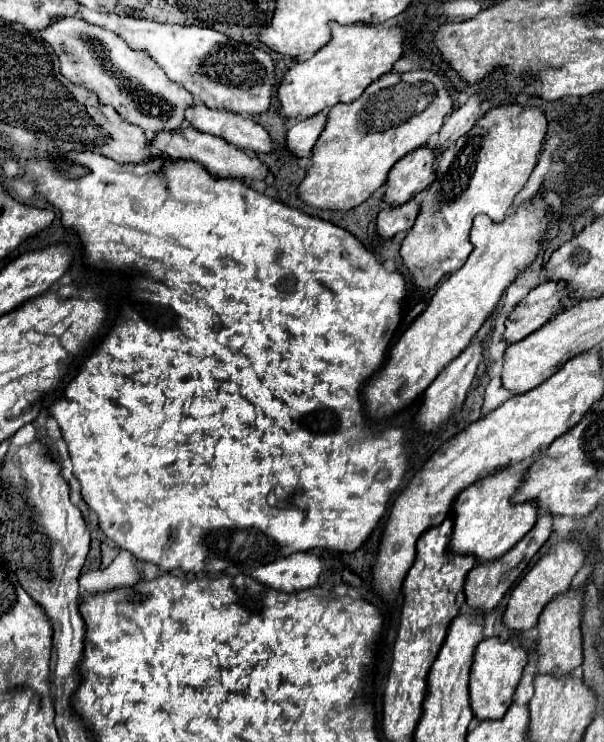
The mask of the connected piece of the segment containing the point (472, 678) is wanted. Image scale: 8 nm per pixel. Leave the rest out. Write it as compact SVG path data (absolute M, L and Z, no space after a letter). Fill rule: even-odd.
M493 636L477 644L469 672L469 702L473 716L477 720L499 720L507 712L525 664L527 664L527 652L523 648L513 648L511 640L501 644Z

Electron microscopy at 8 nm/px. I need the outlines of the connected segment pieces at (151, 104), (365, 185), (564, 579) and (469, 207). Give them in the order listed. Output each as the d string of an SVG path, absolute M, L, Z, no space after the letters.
M77 16L51 20L49 28L41 30L41 38L55 50L61 62L61 76L97 92L103 104L111 104L129 124L143 128L147 134L163 128L181 128L185 110L195 104L193 96L179 84L171 82L145 52L131 50L117 34L83 24Z
M415 70L405 74L385 74L369 84L357 100L335 104L329 114L321 112L295 122L287 130L285 148L297 158L309 158L311 154L311 166L297 186L297 196L307 206L321 210L347 212L357 208L383 186L387 172L395 162L421 148L429 136L439 132L451 110L451 96L443 78L429 70Z
M563 540L559 542L557 550L551 552L551 554L545 554L527 574L525 578L515 586L515 590L511 592L509 596L509 602L507 602L507 610L503 614L503 624L509 628L509 630L517 630L517 632L523 632L523 630L531 630L545 604L555 600L557 596L565 594L571 586L571 580L573 576L577 574L577 570L583 566L583 552L579 548L579 544L575 540Z
M503 104L499 108L489 110L463 140L457 140L447 152L443 152L437 158L437 170L433 184L425 190L425 198L421 202L419 214L415 218L415 224L405 232L405 238L401 242L399 254L403 258L403 264L411 272L413 284L419 292L429 292L437 286L437 282L445 276L455 272L463 262L467 260L467 244L469 244L469 230L471 222L477 214L487 214L493 222L503 222L507 218L507 210L513 204L513 198L519 194L519 190L525 186L529 174L533 172L541 144L547 132L547 120L537 108L521 108L519 104Z

